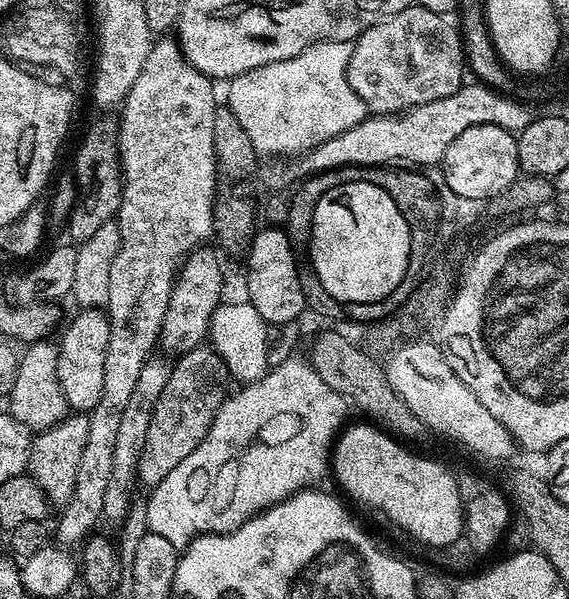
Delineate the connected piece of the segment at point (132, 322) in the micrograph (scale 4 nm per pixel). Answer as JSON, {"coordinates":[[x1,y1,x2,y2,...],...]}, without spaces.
{"coordinates":[[161,37,154,42,151,53,147,53,147,61,143,61,143,69,135,85,131,85,131,93,127,93,120,108,121,204,115,222,121,234,121,244,111,261,107,304,109,340,107,357,103,360,103,397,99,397,99,405,95,405,95,409,88,412,87,446,83,448,83,457,79,460,75,493,71,493,71,501,67,501,60,508,61,516,57,519,57,527,55,523,55,539,58,544,80,544,89,538,96,528,93,526,102,522,105,513,103,497,107,494,107,481,111,481,115,433,119,430,120,419,123,418,123,408,131,398,135,381,139,381,143,365,154,354,153,346,158,346,164,313,168,311,168,299,182,263,206,242,204,239,208,235,210,237,214,234,213,210,218,198,219,174,212,130,219,98,213,92,213,87,214,80,199,73,185,59,176,38]]}

